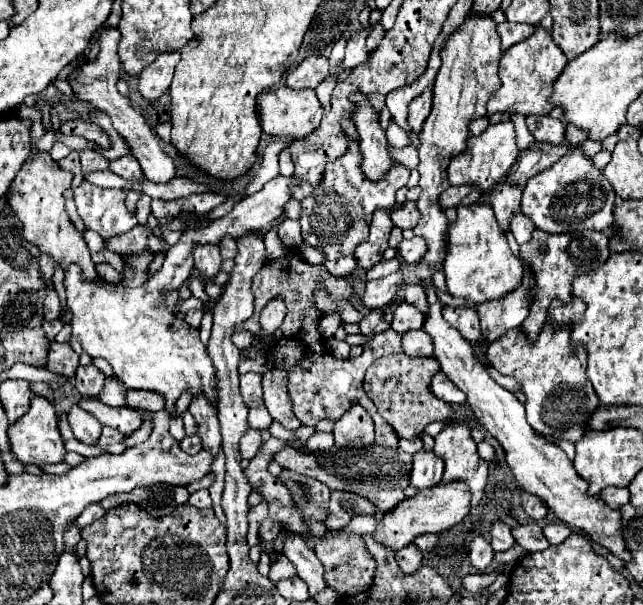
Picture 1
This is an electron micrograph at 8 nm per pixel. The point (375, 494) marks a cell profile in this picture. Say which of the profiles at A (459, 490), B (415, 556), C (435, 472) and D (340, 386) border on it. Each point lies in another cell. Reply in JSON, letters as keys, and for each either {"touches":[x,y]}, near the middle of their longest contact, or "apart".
{"A":{"touches":[394,508]},"B":"apart","C":{"touches":[411,470]},"D":{"touches":[385,446]}}

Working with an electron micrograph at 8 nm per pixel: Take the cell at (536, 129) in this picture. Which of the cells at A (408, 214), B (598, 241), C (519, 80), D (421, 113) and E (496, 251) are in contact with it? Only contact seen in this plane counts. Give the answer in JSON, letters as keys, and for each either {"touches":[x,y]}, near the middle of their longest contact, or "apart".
{"A":"apart","B":"apart","C":{"touches":[537,115]},"D":"apart","E":"apart"}

